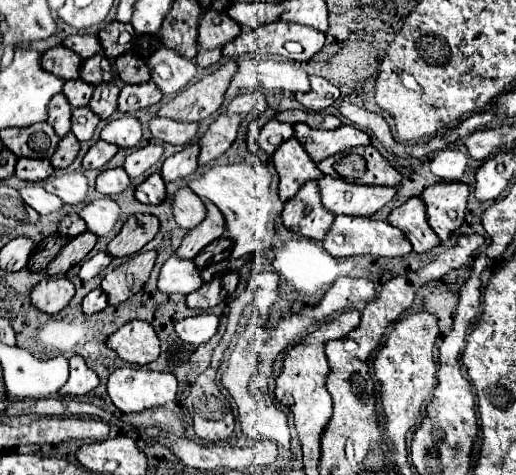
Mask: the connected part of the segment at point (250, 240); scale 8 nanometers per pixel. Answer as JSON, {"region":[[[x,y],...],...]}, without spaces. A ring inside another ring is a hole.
{"region":[[[229,164],[213,166],[205,170],[199,178],[189,182],[189,188],[201,198],[213,202],[225,218],[225,236],[233,242],[233,258],[251,254],[261,248],[261,242],[267,234],[269,216],[273,210],[273,200],[269,194],[269,184],[259,180],[253,166],[249,164]]]}

